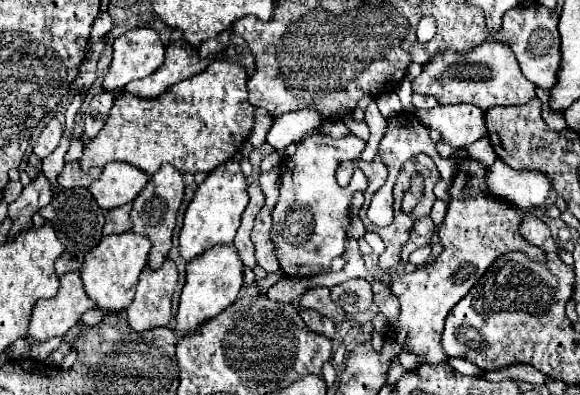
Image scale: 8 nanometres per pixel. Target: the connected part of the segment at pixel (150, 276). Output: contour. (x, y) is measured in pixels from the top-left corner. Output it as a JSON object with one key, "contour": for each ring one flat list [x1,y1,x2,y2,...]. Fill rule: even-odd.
{"contour":[[164,259,160,269,146,267,140,275,136,297,126,309,134,331,164,327,170,321,170,301,176,289,178,271,172,259]]}

